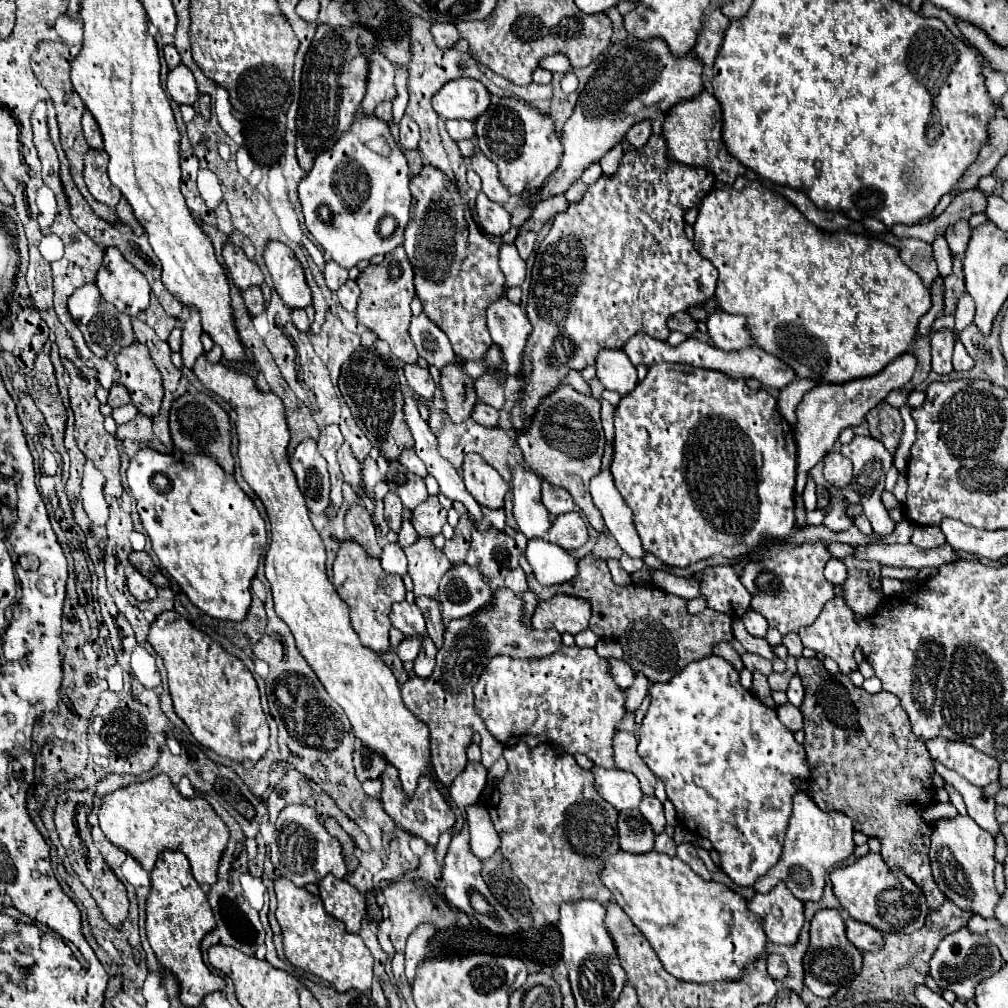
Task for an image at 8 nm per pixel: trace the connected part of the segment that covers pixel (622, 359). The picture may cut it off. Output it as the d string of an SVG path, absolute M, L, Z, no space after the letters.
M622 350L600 352L596 358L596 376L606 390L614 390L620 396L626 396L638 384L636 368Z

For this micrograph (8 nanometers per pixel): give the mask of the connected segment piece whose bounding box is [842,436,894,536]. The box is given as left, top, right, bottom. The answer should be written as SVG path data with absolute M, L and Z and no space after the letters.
M854 436L854 440L846 446L842 446L842 454L846 458L852 460L854 464L854 480L852 480L852 488L860 494L860 504L864 508L864 514L868 516L874 532L878 536L888 536L894 530L894 522L888 518L888 510L882 506L880 502L880 494L884 492L884 478L886 472L892 468L892 454L884 448L884 444L880 444L878 440L870 438L870 436Z

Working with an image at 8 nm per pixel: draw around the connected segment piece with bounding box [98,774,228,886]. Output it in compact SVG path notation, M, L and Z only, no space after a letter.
M166 774L108 794L98 818L106 838L134 856L146 872L154 868L154 862L162 850L182 848L182 854L190 860L196 882L202 886L212 886L216 882L220 854L228 842L228 828L202 796L184 798Z

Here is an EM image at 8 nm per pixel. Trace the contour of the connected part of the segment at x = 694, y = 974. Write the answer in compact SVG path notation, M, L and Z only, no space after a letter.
M654 850L646 854L616 852L616 856L610 856L606 860L602 880L614 894L622 910L648 938L658 958L662 960L666 972L684 982L704 984L704 982L740 980L744 976L746 964L766 956L766 932L762 928L760 916L748 910L748 902L720 882L702 880L680 858L670 858Z

